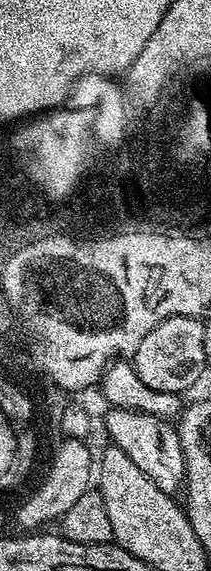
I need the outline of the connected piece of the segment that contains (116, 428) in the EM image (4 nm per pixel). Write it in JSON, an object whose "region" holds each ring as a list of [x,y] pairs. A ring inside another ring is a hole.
{"region":[[[129,408],[107,409],[108,417],[104,420],[104,428],[108,431],[108,436],[113,445],[126,454],[158,486],[158,490],[169,494],[176,494],[176,491],[185,487],[184,471],[186,462],[182,454],[182,442],[176,433],[176,424],[169,422],[165,417],[146,414],[145,412],[135,412]]]}

